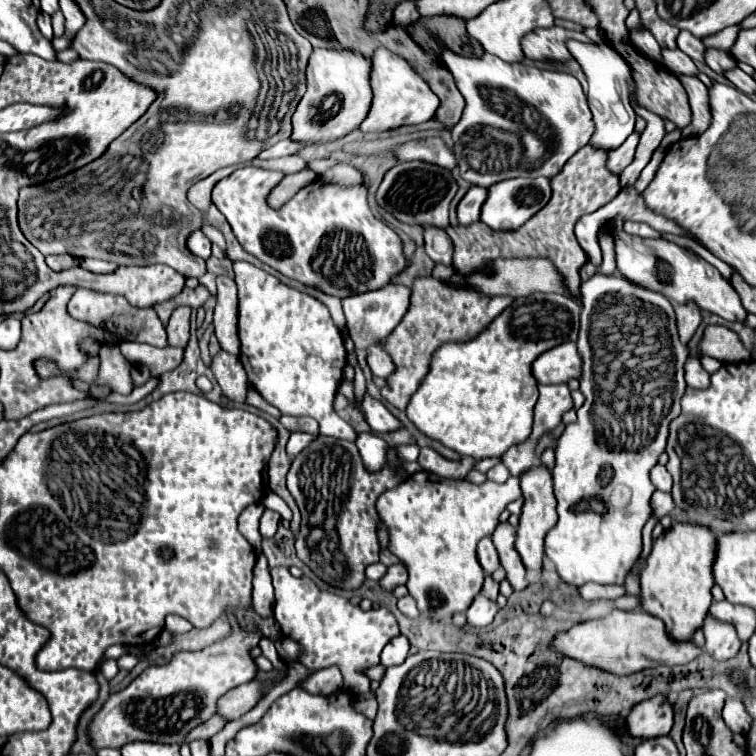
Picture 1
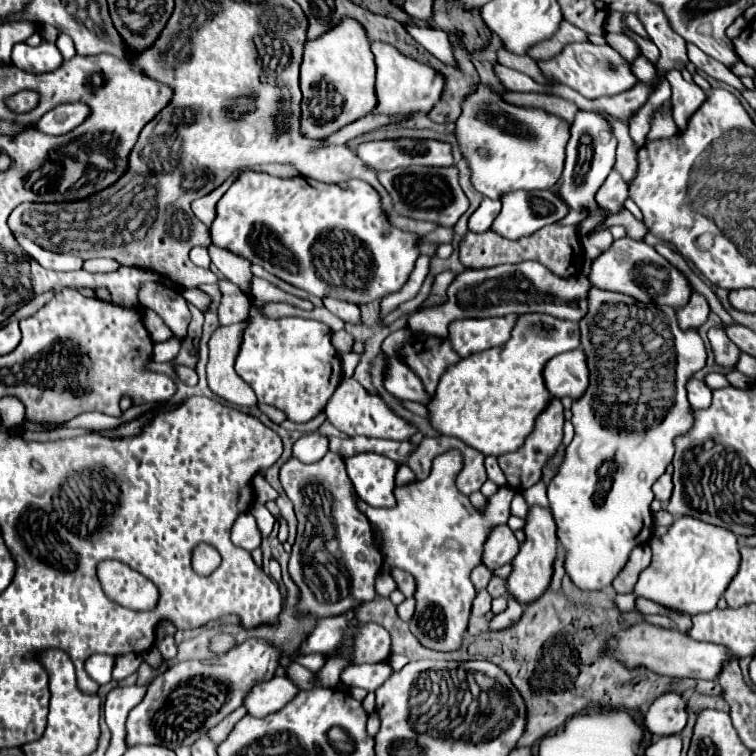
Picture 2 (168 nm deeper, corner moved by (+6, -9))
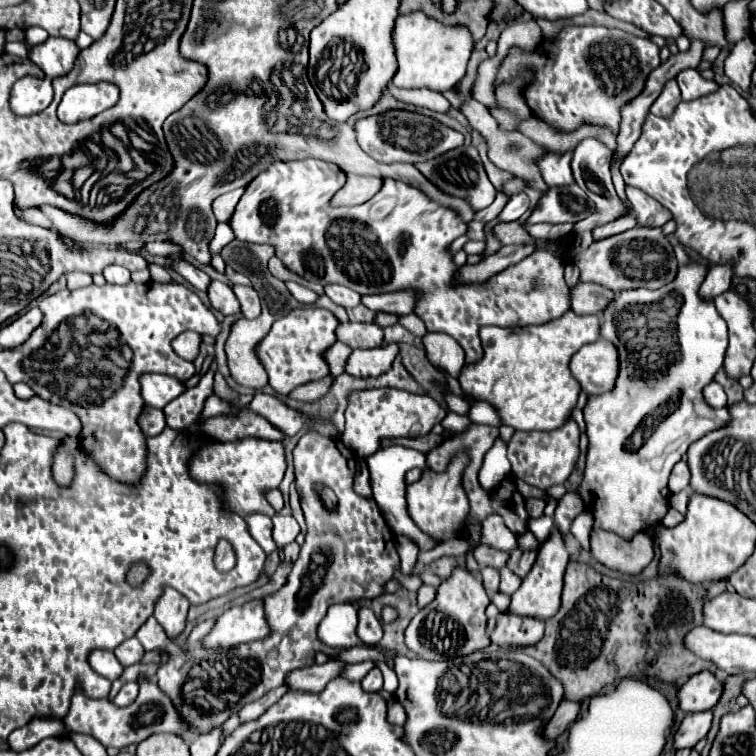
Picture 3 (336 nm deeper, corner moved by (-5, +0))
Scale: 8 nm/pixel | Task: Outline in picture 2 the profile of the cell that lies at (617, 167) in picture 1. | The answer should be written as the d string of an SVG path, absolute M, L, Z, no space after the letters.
M613 171L605 183L599 187L597 191L597 201L607 207L611 213L617 213L621 207L623 207L623 201L627 199L627 193L629 193L629 187L625 183L625 179L621 177L619 171Z

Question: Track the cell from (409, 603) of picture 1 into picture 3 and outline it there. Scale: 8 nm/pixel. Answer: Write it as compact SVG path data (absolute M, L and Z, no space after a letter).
M424 584L420 590L418 590L418 606L424 608L428 602L432 602L432 598L436 596L436 588L434 586L428 586Z

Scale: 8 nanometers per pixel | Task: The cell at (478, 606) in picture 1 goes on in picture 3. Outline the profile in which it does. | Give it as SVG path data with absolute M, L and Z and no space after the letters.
M502 568L500 570L500 578L502 578L500 592L508 594L508 596L514 594L520 588L520 584L522 584L522 578L518 574L512 574L512 570L508 570L508 568Z

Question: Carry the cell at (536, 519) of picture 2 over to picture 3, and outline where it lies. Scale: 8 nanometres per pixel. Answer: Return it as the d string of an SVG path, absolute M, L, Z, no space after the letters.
M552 530L552 536L538 548L538 558L530 570L530 574L524 578L522 586L512 594L510 606L506 612L516 614L516 616L528 616L528 618L538 618L538 620L548 620L556 610L560 610L560 594L564 586L564 570L568 564L570 556L564 546L564 538L560 536L558 530Z

